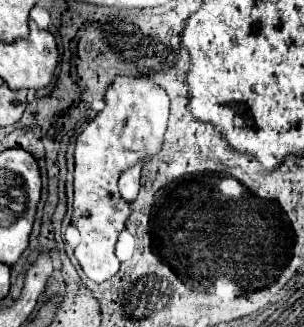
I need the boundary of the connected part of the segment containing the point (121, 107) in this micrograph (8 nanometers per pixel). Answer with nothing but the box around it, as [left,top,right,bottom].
[71,75,169,283]

